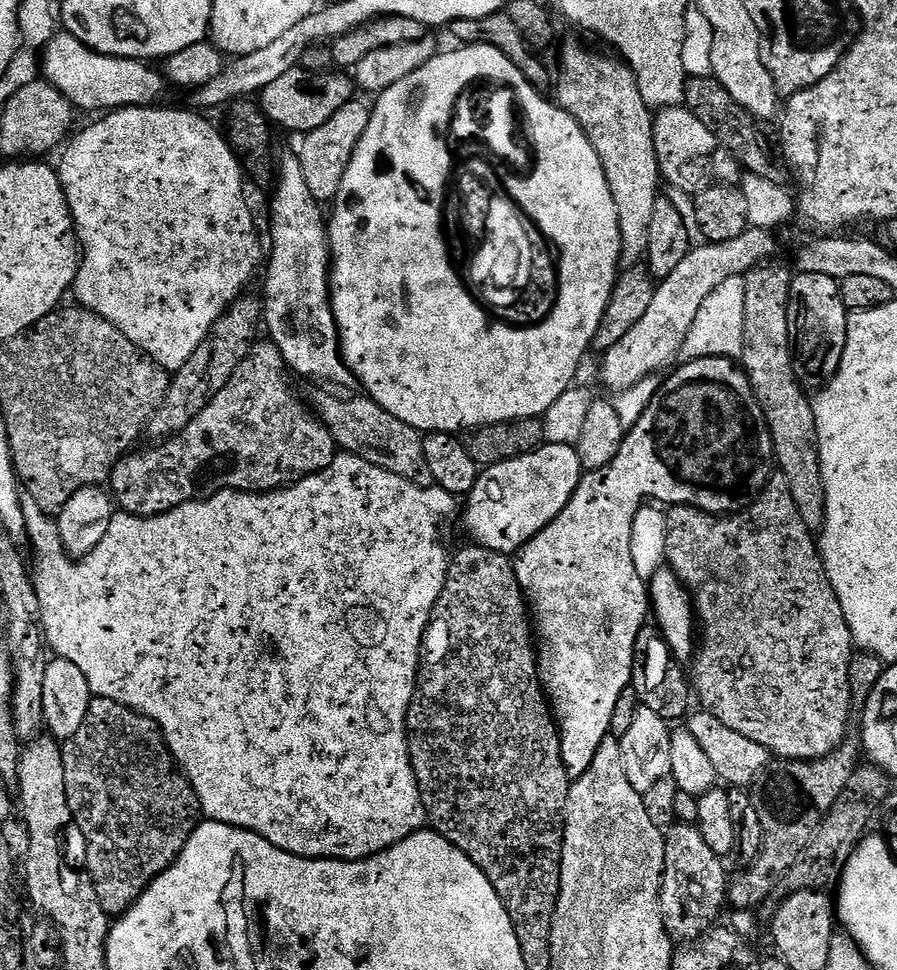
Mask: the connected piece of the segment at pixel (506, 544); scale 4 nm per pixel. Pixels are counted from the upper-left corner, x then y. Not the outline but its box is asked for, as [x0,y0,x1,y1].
[464,442,582,554]

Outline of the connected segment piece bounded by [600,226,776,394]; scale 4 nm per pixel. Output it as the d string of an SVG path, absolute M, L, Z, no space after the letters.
M749 226L738 238L730 238L730 242L707 242L693 247L692 251L682 258L682 262L665 280L655 285L650 307L646 315L638 321L638 326L630 329L630 334L618 342L609 352L603 353L604 365L600 368L600 376L612 394L630 390L638 382L655 377L655 372L663 368L673 367L672 359L679 357L684 351L686 336L690 334L690 326L694 326L694 318L698 310L702 310L702 302L726 282L726 278L741 278L754 268L771 261L776 252L776 240L767 228Z

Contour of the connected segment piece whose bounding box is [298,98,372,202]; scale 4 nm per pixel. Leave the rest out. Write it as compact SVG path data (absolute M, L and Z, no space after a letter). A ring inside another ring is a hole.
M353 98L330 122L318 126L318 130L307 133L298 149L302 174L306 174L306 187L310 194L321 202L335 201L338 190L342 186L342 178L346 174L346 166L350 166L350 158L362 138L366 134L366 126L372 117L371 107L363 104L360 98ZM328 200L328 201L327 201Z

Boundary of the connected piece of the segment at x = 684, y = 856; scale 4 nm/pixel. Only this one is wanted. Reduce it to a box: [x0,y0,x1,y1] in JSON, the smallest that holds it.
[660,822,730,942]

